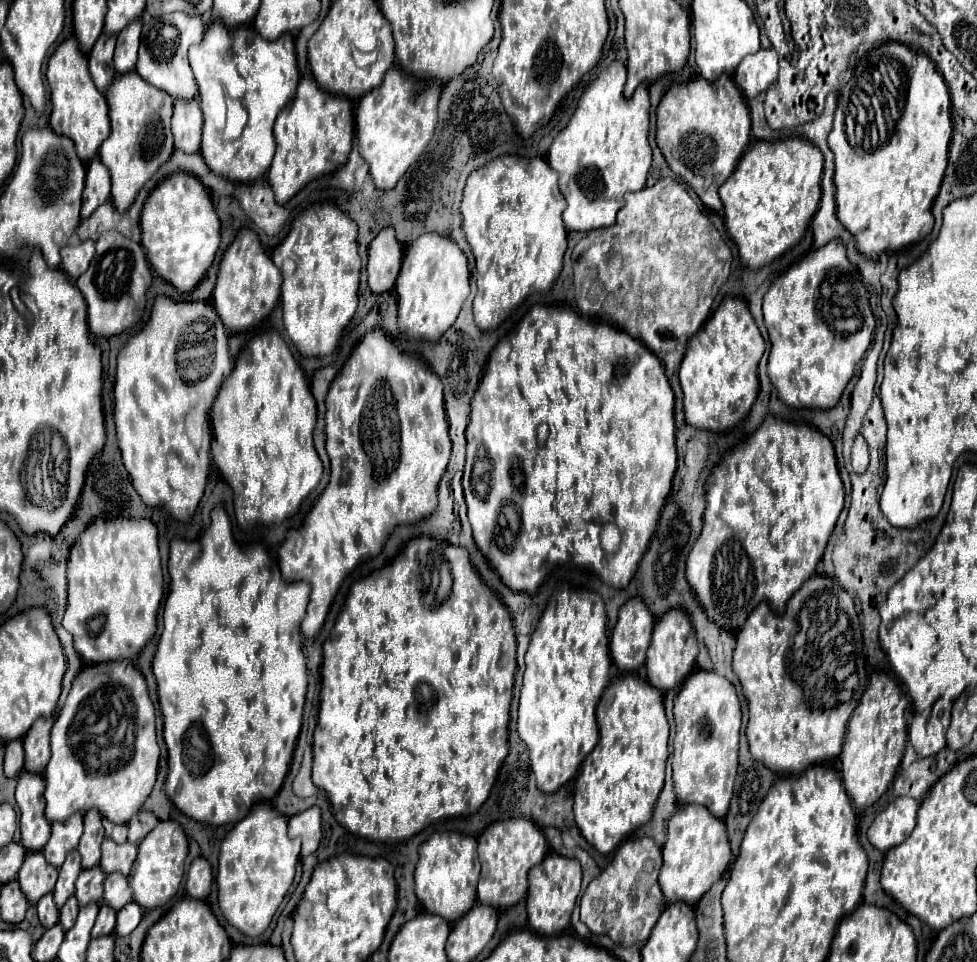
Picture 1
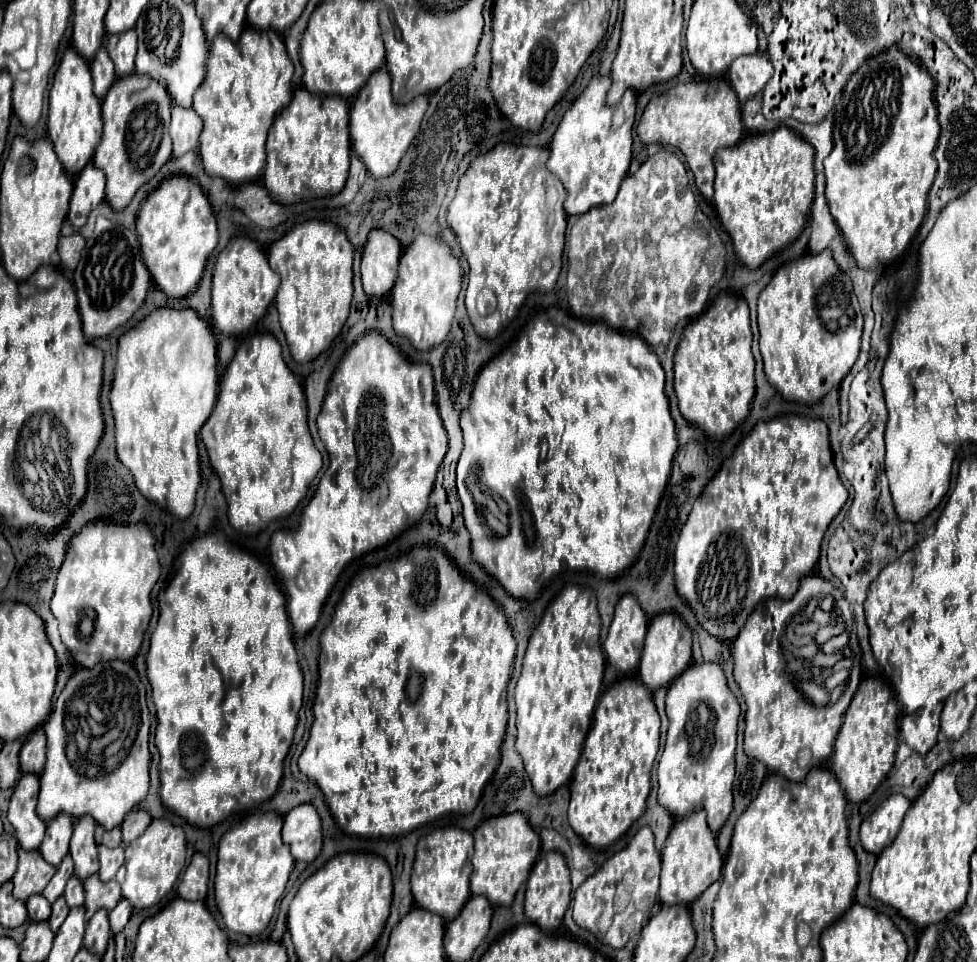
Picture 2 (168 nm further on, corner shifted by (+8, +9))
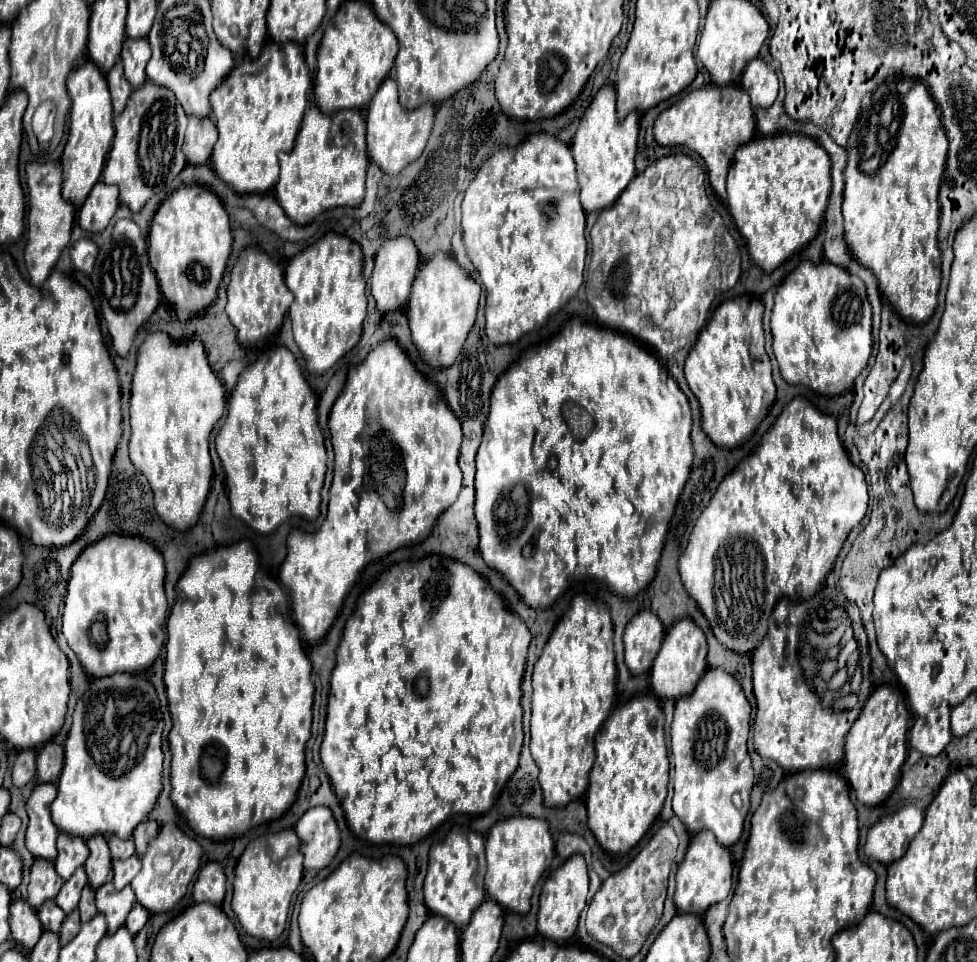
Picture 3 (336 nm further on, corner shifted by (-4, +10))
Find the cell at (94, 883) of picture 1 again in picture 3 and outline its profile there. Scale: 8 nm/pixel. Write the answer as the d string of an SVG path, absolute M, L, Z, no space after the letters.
M85 886L81 900L79 900L79 912L81 912L81 922L89 922L95 914L97 914L97 906L95 906L95 892Z

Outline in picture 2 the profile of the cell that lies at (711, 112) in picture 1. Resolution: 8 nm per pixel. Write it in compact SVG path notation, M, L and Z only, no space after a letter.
M723 77L679 83L671 91L655 95L649 101L637 125L637 135L645 145L659 143L679 149L695 175L697 189L703 193L705 199L713 199L713 155L721 147L737 145L743 135L739 99Z

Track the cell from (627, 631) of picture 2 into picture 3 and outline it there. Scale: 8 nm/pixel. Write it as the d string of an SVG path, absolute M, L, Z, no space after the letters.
M641 610L629 620L623 634L623 642L625 664L633 676L643 674L651 668L651 662L661 648L663 636L663 624L651 610Z

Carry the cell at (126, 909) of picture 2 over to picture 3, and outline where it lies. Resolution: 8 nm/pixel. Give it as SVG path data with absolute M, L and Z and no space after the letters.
M135 904L133 910L131 910L129 916L127 916L127 924L125 924L125 926L127 926L127 930L135 936L135 934L147 924L147 920L149 920L149 912L147 912L147 908Z

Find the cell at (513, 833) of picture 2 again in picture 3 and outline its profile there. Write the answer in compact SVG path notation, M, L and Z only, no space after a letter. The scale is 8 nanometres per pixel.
M529 816L501 820L489 830L485 852L487 852L487 874L485 874L487 896L495 898L499 906L525 916L531 908L533 888L539 882L541 874L551 866L555 856L555 842L551 838L549 824L545 820Z

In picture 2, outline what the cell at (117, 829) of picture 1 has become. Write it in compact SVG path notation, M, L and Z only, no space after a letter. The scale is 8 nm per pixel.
M97 825L95 829L95 841L103 843L107 847L117 847L121 845L121 827L115 829L105 829L103 825Z

